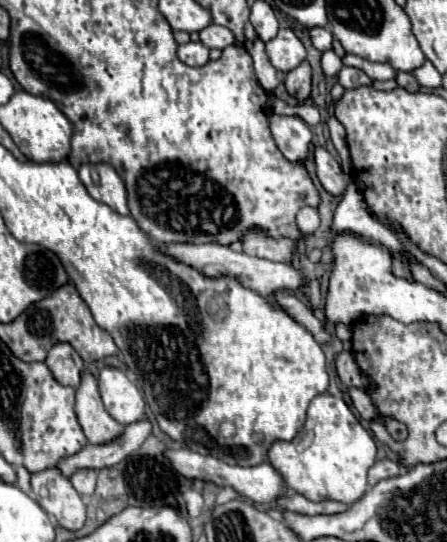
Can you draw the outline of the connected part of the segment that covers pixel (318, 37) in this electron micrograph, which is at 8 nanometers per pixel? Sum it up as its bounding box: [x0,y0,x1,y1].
[308,27,332,51]

